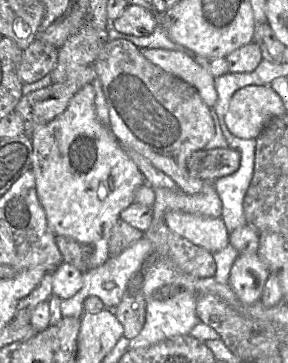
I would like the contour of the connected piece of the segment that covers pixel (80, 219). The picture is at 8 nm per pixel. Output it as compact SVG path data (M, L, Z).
M92 83L83 86L69 101L65 111L52 121L40 125L30 133L30 139L33 147L31 170L35 175L35 188L39 202L41 203L49 229L56 236L65 236L75 240L76 242L90 248L90 256L88 258L88 268L92 269L104 264L109 258L108 241L113 225L119 220L122 210L127 208L134 202L134 194L138 187L144 182L144 177L136 165L136 163L128 155L127 151L114 138L109 129L105 127L98 119L95 111L95 90Z

